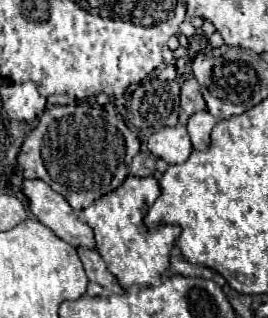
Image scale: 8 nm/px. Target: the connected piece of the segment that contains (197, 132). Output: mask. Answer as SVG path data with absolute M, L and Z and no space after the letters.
M207 110L195 112L187 120L187 130L189 130L191 144L195 150L205 150L209 146L209 134L211 134L215 124L217 124L217 118L213 118Z

